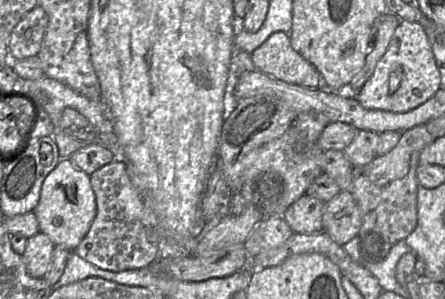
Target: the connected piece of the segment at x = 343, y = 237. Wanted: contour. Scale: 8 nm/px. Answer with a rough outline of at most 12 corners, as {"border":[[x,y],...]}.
{"border":[[351,192],[325,203],[323,232],[343,246],[361,227]]}

